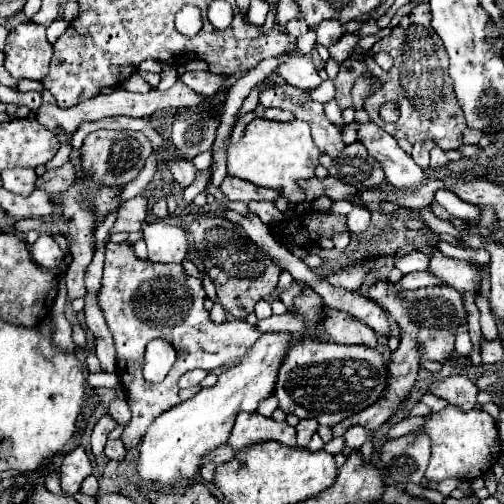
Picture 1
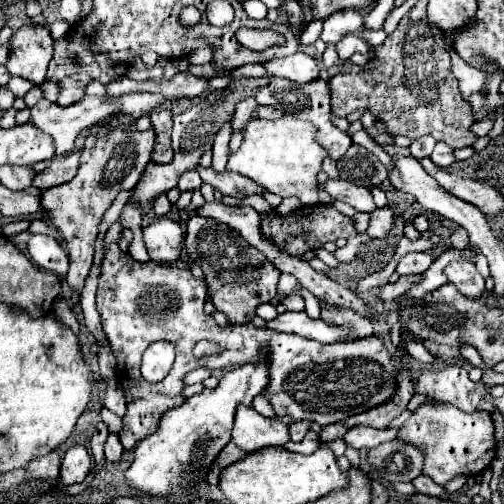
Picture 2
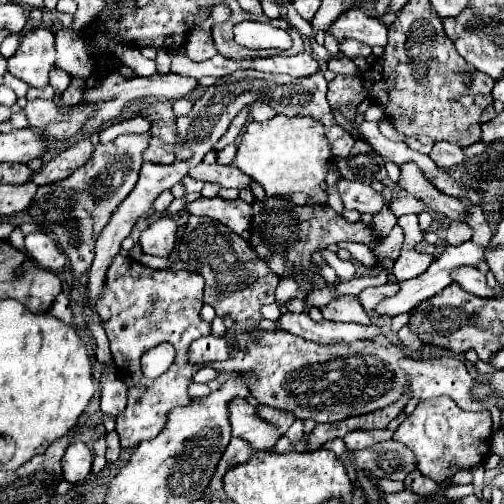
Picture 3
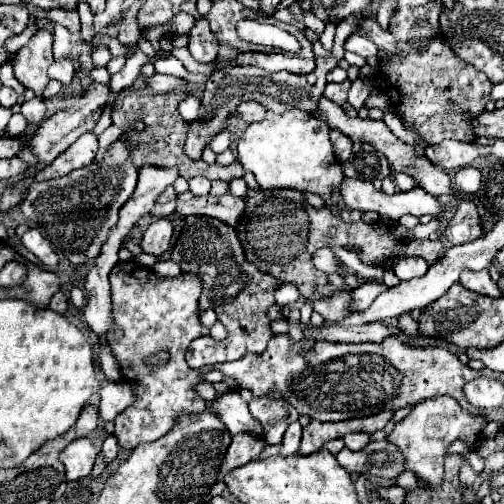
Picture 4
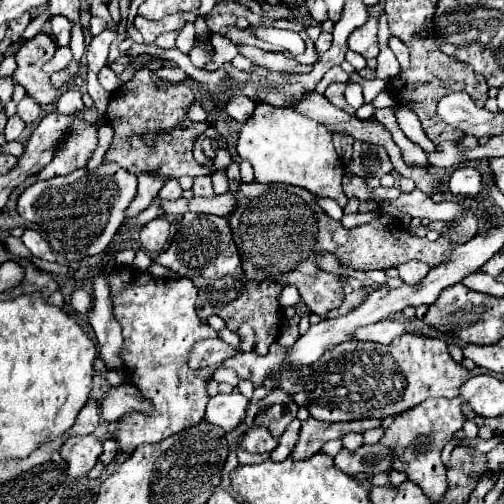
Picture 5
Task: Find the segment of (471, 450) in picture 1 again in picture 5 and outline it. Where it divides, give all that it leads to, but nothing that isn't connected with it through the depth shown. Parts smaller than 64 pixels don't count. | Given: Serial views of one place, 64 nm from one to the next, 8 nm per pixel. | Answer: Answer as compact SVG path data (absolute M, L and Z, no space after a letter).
M428 398L424 404L418 404L416 408L410 408L408 412L402 412L394 418L394 422L386 428L384 436L380 438L380 444L386 448L392 448L392 468L398 472L404 472L408 480L416 482L422 492L434 500L440 502L448 488L446 468L440 462L440 452L444 444L454 436L456 430L460 430L464 424L464 414L460 408L460 402L448 400L448 398Z

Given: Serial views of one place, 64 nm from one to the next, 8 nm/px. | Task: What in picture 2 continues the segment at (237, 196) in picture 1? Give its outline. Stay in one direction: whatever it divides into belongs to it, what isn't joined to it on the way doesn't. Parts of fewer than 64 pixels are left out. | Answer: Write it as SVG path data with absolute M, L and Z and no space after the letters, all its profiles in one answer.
M198 166L198 174L202 178L202 182L214 186L216 190L220 190L222 194L228 196L246 196L246 194L260 194L264 192L264 188L260 188L256 182L236 174L236 172L216 172L214 168L202 168Z

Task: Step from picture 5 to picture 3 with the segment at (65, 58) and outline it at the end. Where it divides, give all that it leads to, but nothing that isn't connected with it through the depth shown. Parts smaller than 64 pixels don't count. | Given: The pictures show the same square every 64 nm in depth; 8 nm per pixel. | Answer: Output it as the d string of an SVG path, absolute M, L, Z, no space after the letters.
M52 68L50 84L56 88L56 96L60 96L60 94L66 90L66 86L70 84L70 80L72 80L72 76L70 76L66 70L62 70L62 68Z

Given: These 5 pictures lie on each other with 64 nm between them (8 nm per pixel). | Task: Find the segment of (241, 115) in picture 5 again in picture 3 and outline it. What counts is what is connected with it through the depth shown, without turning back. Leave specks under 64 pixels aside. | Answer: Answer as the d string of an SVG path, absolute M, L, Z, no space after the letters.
M256 100L256 102L252 102L250 106L248 106L248 114L250 114L250 120L256 120L256 122L266 122L266 120L270 120L272 116L276 116L276 112L266 104L266 102L260 102L260 100Z

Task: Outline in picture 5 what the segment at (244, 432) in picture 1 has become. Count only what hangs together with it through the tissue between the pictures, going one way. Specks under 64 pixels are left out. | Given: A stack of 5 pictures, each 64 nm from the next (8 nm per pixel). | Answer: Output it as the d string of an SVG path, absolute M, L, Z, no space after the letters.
M234 390L232 394L216 394L214 398L210 398L206 406L206 420L230 432L244 418L246 406L248 406L248 398L242 396L238 390Z

